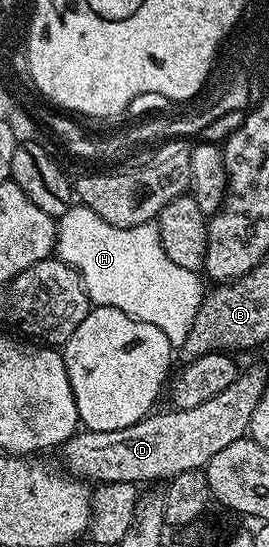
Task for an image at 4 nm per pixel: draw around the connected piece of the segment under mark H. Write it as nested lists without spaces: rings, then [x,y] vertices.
[[[74,204],[58,221],[55,254],[61,261],[79,272],[93,306],[119,308],[119,312],[135,320],[155,324],[155,328],[159,328],[159,332],[163,332],[163,336],[167,336],[167,340],[175,348],[184,347],[207,290],[206,287],[201,287],[203,278],[198,271],[179,268],[179,264],[172,262],[171,256],[163,252],[156,221],[139,224],[135,228],[115,228],[107,224],[107,220],[91,212],[91,208]]]

